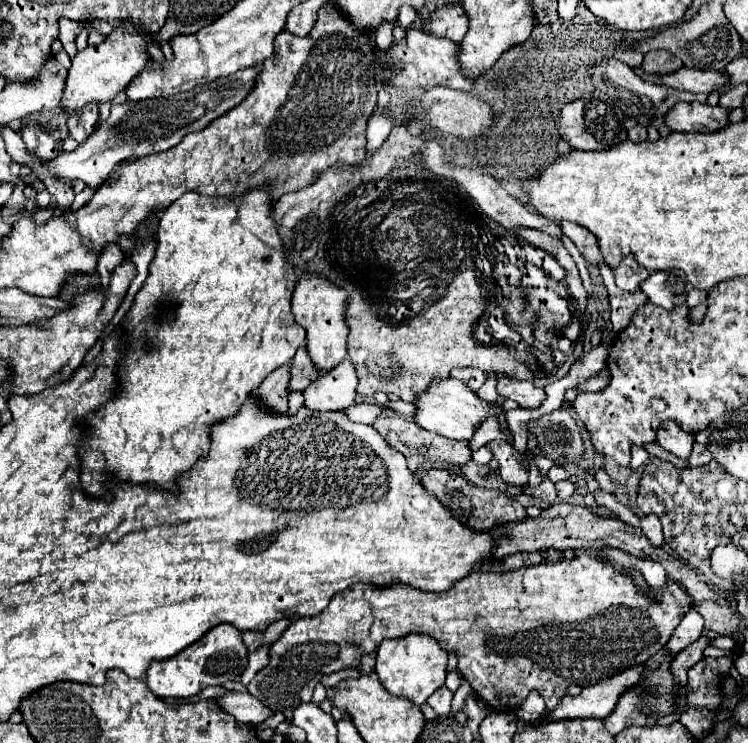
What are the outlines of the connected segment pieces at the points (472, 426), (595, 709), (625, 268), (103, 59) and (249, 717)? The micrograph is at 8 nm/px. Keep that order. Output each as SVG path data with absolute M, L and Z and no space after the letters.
M447 377L447 379L433 379L433 383L425 389L425 391L419 391L417 393L417 399L415 399L415 415L413 415L413 421L427 429L427 431L433 431L437 435L443 435L447 439L453 439L453 441L471 441L471 437L475 435L477 427L487 419L487 417L493 417L497 415L499 417L499 423L503 427L505 433L509 433L509 427L507 427L507 421L505 421L505 413L501 411L501 407L493 407L493 403L487 403L487 401L481 401L473 391L469 391L465 387L465 383L459 383L457 379L453 377Z
M637 665L625 669L609 679L603 679L591 687L585 687L577 697L567 695L555 711L547 713L551 719L573 719L573 717L597 717L605 719L613 713L617 699L629 689L639 683L643 677L645 665Z
M625 257L613 273L615 273L617 287L621 287L623 291L629 291L629 293L639 291L641 289L639 285L649 277L649 271L643 269L641 265L637 265L637 261L633 257Z
M123 25L113 29L113 33L101 45L89 45L73 57L73 65L67 75L63 99L59 109L63 113L77 113L87 103L107 103L119 91L123 91L131 79L145 67L147 63L147 41L151 39L149 33L137 33L139 29L133 25Z
M227 691L225 695L215 697L215 703L225 713L233 715L239 723L245 723L245 725L263 723L269 715L273 715L273 711L267 709L259 699L241 691Z

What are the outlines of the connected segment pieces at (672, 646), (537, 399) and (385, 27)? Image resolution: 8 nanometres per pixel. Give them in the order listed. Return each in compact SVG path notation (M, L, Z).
M691 609L691 611L683 617L683 621L679 623L679 627L675 629L673 637L669 639L669 643L667 643L669 651L671 651L673 655L679 653L679 651L685 649L689 643L697 641L697 639L701 637L701 631L703 631L703 617L701 617L697 611Z
M505 375L497 377L497 393L525 409L535 409L545 399L545 391L541 387L535 387L531 381L517 381L509 377L505 379Z
M385 22L375 31L375 41L380 51L387 51L393 41L393 23Z

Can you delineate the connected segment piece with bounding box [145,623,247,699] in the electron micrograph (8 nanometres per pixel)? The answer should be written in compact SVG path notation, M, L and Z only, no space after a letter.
M223 623L213 627L199 643L189 645L177 657L153 661L153 665L147 669L147 685L157 697L193 697L201 693L205 687L211 685L223 685L231 679L239 679L243 669L247 667L247 647L243 645L241 631L237 631L233 625Z

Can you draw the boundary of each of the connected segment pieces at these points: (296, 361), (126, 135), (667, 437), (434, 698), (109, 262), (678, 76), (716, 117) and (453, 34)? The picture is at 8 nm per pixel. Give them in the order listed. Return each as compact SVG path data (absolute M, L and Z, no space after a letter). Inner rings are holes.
M301 347L297 349L297 355L289 363L291 369L291 379L289 379L289 393L293 391L305 391L313 379L317 379L317 369L311 365L307 351Z
M261 65L245 67L225 79L205 83L205 87L193 87L193 91L159 97L159 99L147 99L139 103L127 101L123 105L113 105L111 117L99 123L95 133L85 143L81 143L71 153L61 153L57 159L47 161L45 165L57 177L81 179L87 183L87 187L97 189L101 183L105 183L105 179L109 179L117 163L135 161L143 155L169 151L175 145L179 145L187 133L205 129L211 121L237 107L251 93L259 73L261 73Z
M665 421L659 431L657 431L657 439L655 443L659 443L665 451L673 453L675 457L679 459L687 459L689 453L691 453L691 447L693 447L693 441L695 437L685 433L677 423L673 421Z
M441 687L429 697L427 703L435 709L437 715L447 715L451 711L451 701L453 701L453 693L447 687Z
M115 243L105 245L103 253L99 255L99 263L97 263L97 273L101 275L101 285L103 285L103 287L105 287L105 269L107 269L109 273L113 273L113 269L115 269L117 265L121 265L123 259L125 259L125 253L121 251L119 245L115 245Z
M679 69L675 73L661 77L663 85L679 89L679 91L691 91L691 93L709 93L713 89L729 85L729 77L723 71L701 71L701 69Z
M677 103L669 113L665 123L673 131L701 131L713 133L729 125L731 109L711 107L707 103Z
M461 3L437 7L431 13L429 21L423 23L423 31L429 31L437 37L447 37L453 43L461 43L467 29L469 29L469 21L467 21L467 15L465 15Z

